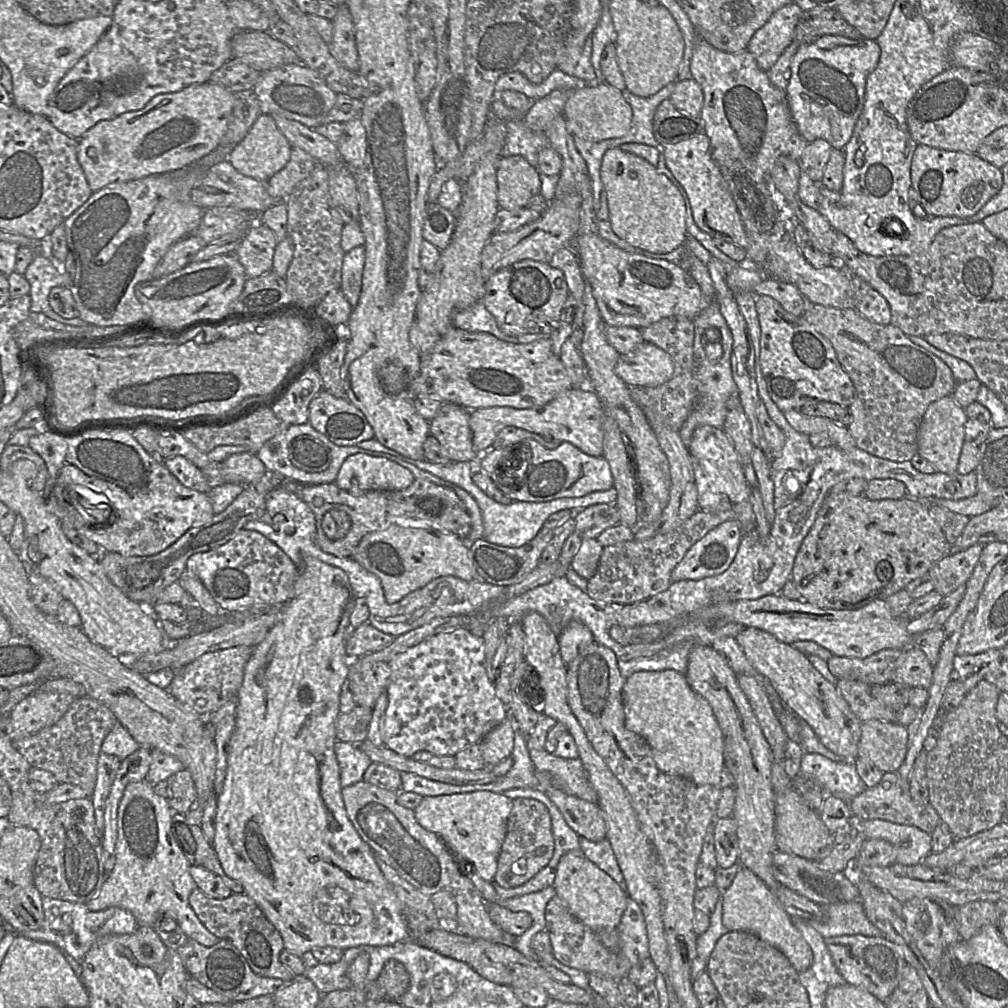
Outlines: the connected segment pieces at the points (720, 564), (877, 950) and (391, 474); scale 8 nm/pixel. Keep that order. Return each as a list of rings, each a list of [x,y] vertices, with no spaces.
[[[727,520],[694,543],[671,573],[671,580],[701,579],[723,573],[743,535],[738,520]]]
[[[841,935],[828,937],[824,942],[846,983],[867,990],[881,1001],[885,1001],[899,984],[907,962],[900,946],[884,936]]]
[[[350,455],[342,464],[335,484],[351,494],[403,490],[415,480],[411,471],[383,457]]]

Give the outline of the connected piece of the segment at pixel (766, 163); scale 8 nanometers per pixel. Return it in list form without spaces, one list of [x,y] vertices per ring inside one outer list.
[[[697,38],[690,62],[692,78],[702,87],[704,94],[700,117],[705,127],[704,133],[710,140],[710,154],[719,167],[721,174],[729,177],[731,162],[739,163],[750,172],[751,178],[762,182],[764,178],[770,181],[770,172],[782,156],[793,160],[800,159],[807,142],[800,135],[790,113],[784,91],[774,86],[767,72],[762,70],[752,53],[744,50],[737,53],[721,51],[702,38]]]

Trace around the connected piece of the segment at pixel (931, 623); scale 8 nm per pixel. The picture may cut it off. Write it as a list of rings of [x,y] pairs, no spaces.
[[[961,585],[952,593],[942,597],[941,601],[936,606],[923,615],[915,619],[908,619],[908,633],[914,637],[925,631],[943,627],[945,622],[959,605],[965,591],[966,585]]]

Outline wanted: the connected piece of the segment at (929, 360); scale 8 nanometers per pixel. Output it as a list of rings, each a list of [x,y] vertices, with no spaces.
[[[808,303],[801,316],[832,344],[838,361],[854,385],[855,400],[848,407],[852,417],[848,430],[856,446],[883,459],[911,461],[918,455],[918,432],[927,408],[933,402],[951,396],[957,385],[951,369],[940,358],[913,343],[900,328],[872,322],[854,308]]]

